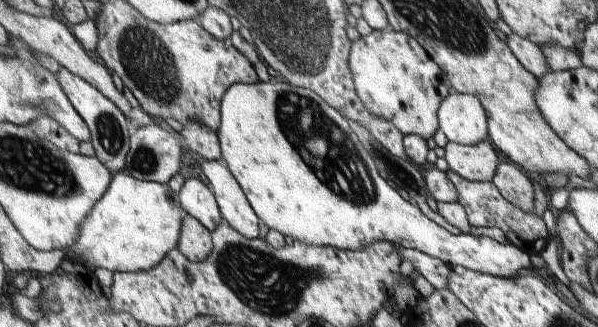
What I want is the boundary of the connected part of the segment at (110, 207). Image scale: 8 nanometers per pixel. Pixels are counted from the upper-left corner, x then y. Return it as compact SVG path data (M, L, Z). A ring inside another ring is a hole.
M126 172L115 173L109 189L81 224L77 241L68 248L69 258L92 270L107 268L111 274L150 270L176 248L186 215L178 193L168 183L142 181Z

